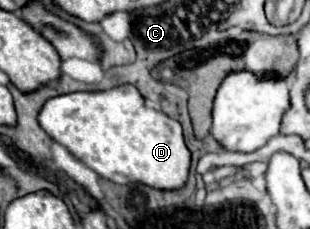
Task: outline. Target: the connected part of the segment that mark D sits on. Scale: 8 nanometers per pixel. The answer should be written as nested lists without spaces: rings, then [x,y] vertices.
[[[122,84],[102,92],[70,92],[48,98],[38,112],[38,124],[54,142],[62,144],[72,156],[82,160],[90,170],[110,182],[140,182],[158,190],[174,190],[182,188],[188,178],[190,150],[184,144],[180,122],[154,108],[146,108],[142,94],[132,84]]]

